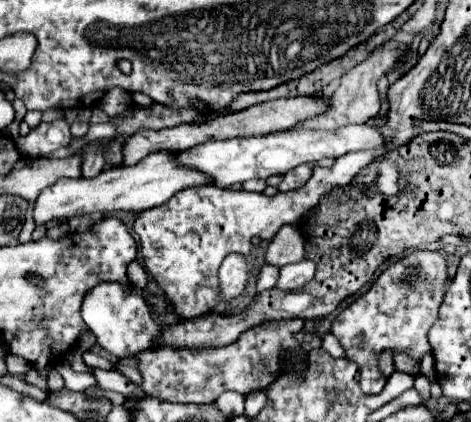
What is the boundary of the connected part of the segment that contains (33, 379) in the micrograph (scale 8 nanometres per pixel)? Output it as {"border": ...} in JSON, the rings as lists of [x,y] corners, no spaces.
{"border":[[[32,368],[26,374],[26,381],[31,385],[41,388],[42,390],[45,390],[47,392],[49,391],[47,385],[47,378],[39,374],[34,368]]]}

